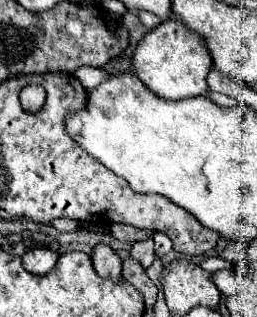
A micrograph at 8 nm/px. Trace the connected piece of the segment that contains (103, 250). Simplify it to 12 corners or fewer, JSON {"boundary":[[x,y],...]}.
{"boundary":[[109,244],[93,248],[93,266],[103,278],[119,280],[122,260]]}

